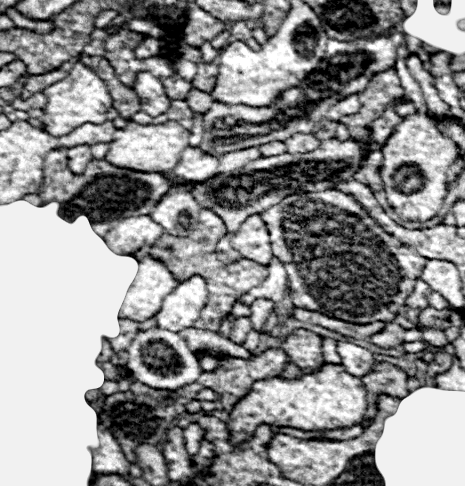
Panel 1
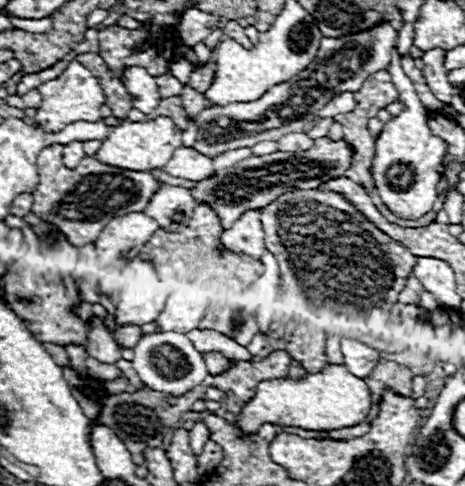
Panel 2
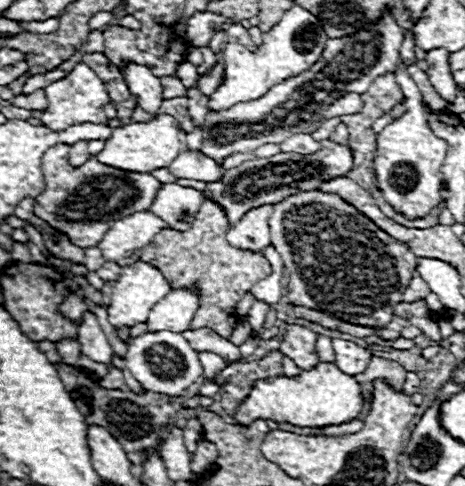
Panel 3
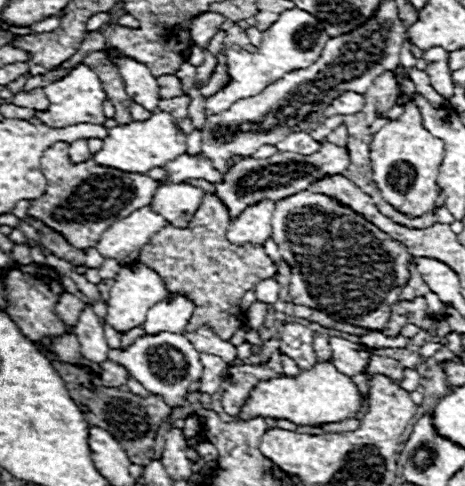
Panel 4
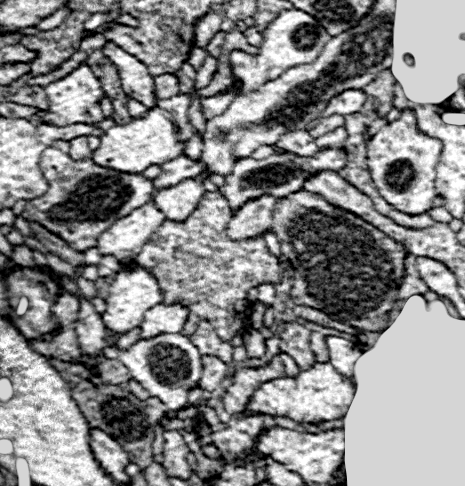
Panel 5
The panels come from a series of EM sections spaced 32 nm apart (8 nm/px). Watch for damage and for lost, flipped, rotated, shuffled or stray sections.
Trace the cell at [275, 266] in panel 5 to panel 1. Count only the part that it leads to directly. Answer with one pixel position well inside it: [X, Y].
[185, 256]

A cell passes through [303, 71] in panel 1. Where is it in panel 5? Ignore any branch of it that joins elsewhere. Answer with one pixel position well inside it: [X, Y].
[294, 38]

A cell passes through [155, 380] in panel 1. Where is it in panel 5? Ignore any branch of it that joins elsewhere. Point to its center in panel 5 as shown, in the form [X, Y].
[169, 367]

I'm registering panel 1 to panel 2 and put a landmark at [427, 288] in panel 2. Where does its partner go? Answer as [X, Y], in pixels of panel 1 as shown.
[433, 289]

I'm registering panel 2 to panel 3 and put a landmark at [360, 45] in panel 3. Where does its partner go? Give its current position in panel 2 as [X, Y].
[354, 43]

